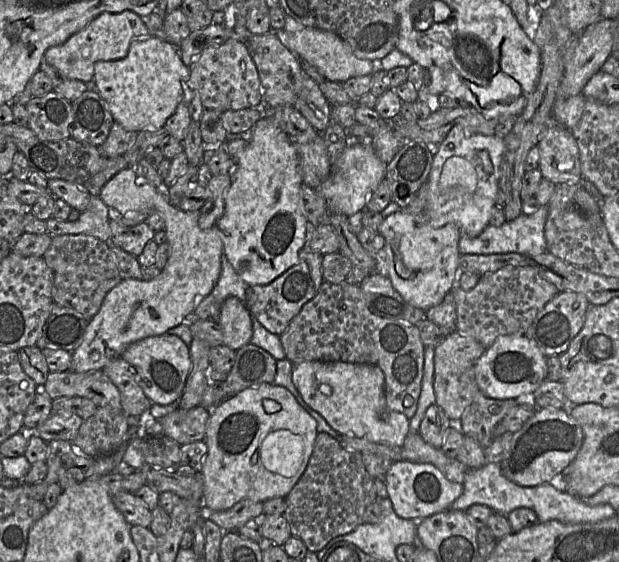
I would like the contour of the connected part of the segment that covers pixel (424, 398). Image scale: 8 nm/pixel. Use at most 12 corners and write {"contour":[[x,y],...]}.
{"contour":[[425,347],[421,392],[409,433],[418,434],[426,409],[435,404],[434,348]]}

